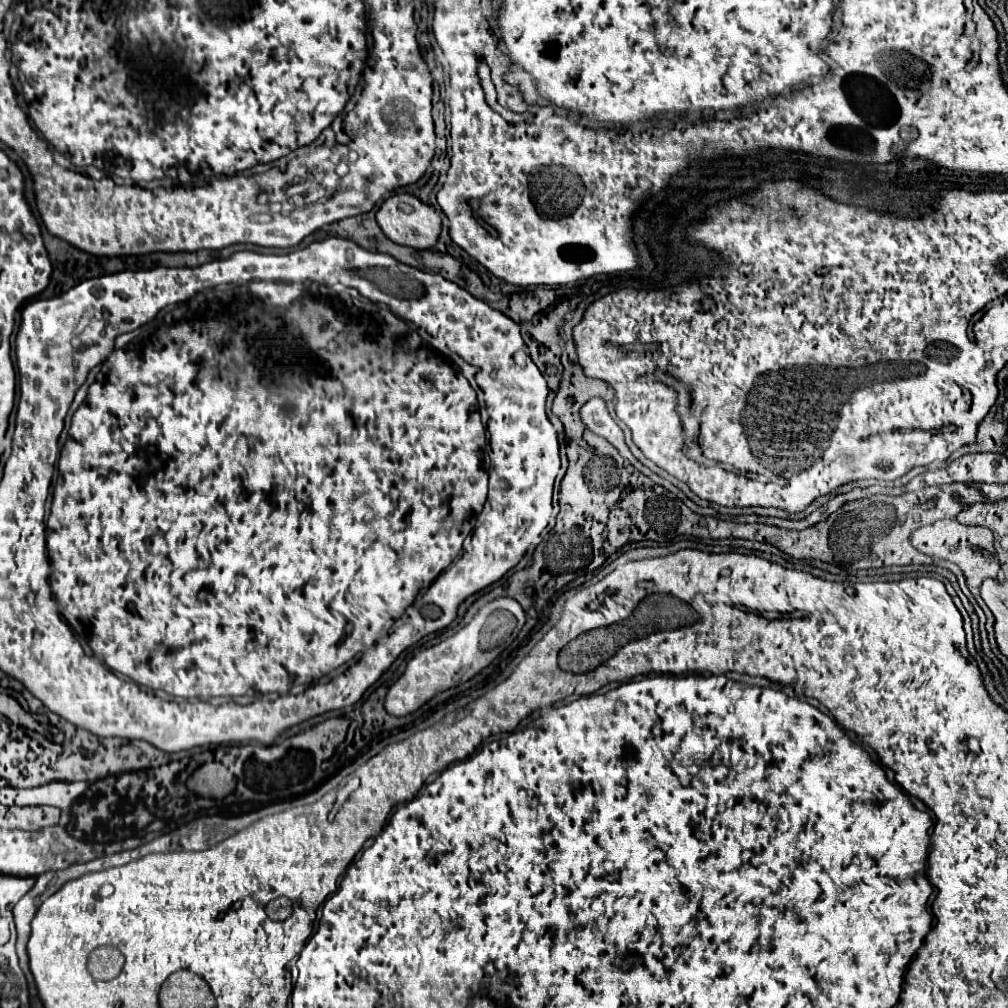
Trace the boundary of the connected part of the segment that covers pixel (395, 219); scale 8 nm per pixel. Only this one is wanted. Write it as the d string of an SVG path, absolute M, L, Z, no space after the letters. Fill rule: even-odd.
M399 193L389 197L377 211L377 223L381 231L395 243L407 245L413 249L429 249L435 245L439 233L441 233L441 217L435 213L433 207L421 203L417 197L409 193Z

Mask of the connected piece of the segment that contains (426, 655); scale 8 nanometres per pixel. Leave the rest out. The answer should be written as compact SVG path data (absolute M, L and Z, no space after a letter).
M497 597L491 603L487 603L485 607L481 607L479 613L473 617L473 621L469 625L465 625L461 631L457 631L449 639L445 639L445 641L441 641L441 643L437 643L437 645L433 645L433 647L417 653L409 661L405 673L397 679L397 683L387 693L387 699L385 699L387 713L395 715L395 717L409 715L409 713L417 711L425 701L429 701L435 693L445 691L449 687L455 687L459 683L465 683L471 677L475 677L481 669L485 669L501 653L501 649L503 649L503 647L495 647L495 649L487 649L485 651L485 649L481 649L481 639L479 639L483 625L487 623L489 615L493 611L497 611L497 609L505 609L505 611L513 613L517 617L517 627L515 627L515 631L509 637L509 639L515 639L517 633L521 631L521 627L525 625L525 611L519 605L519 601L515 601L513 597Z

